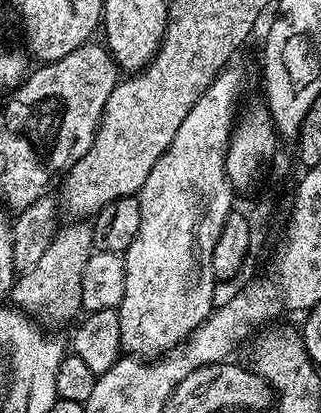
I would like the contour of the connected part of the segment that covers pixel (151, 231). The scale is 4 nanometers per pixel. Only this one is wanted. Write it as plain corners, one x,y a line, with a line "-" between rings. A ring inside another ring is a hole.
230,63
214,79
211,87
199,95
199,103
195,103
187,119
183,119
175,139
171,139
171,147
163,151
159,163
151,167
147,183
143,183
139,194
139,235
135,235
135,243
131,243
129,250
123,254
125,290
121,305
117,308
119,339
126,354
152,359
162,353
170,353
176,345
188,341
191,334
213,314
213,292
219,285
219,279
213,270
215,243
219,243
219,231
223,231
223,223
234,208
235,191
229,186
225,156
240,97
241,69
237,63

